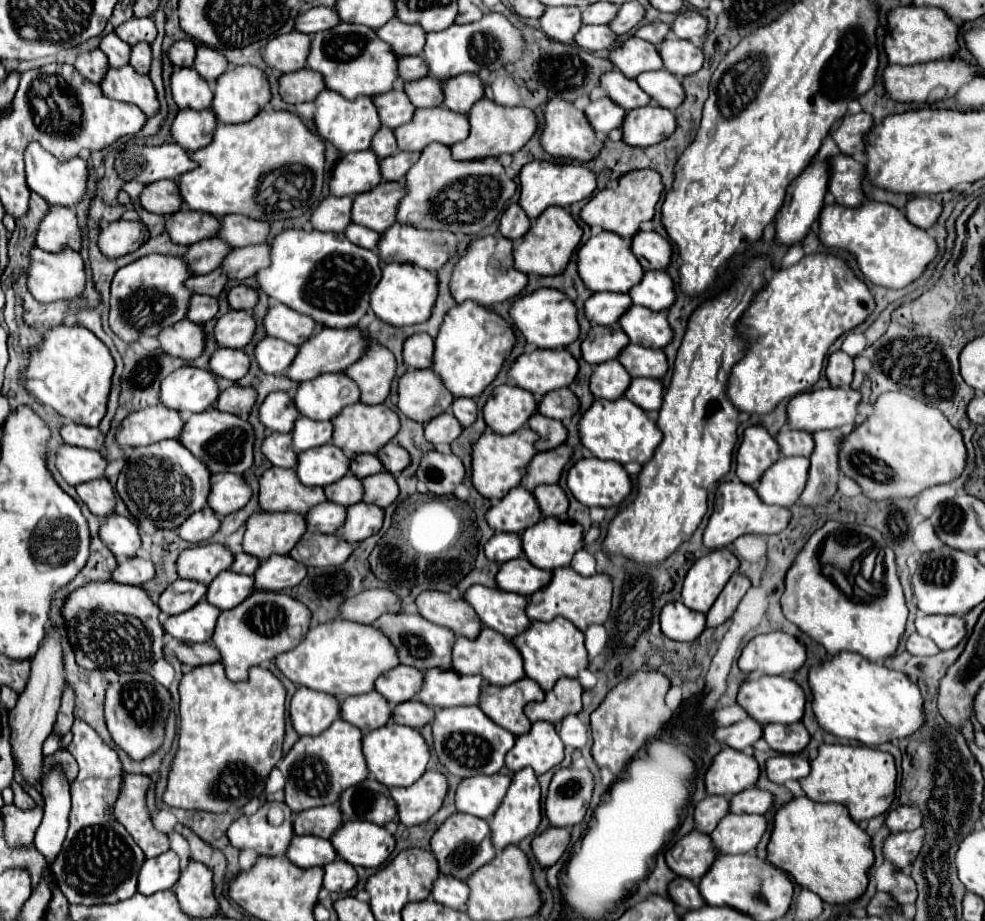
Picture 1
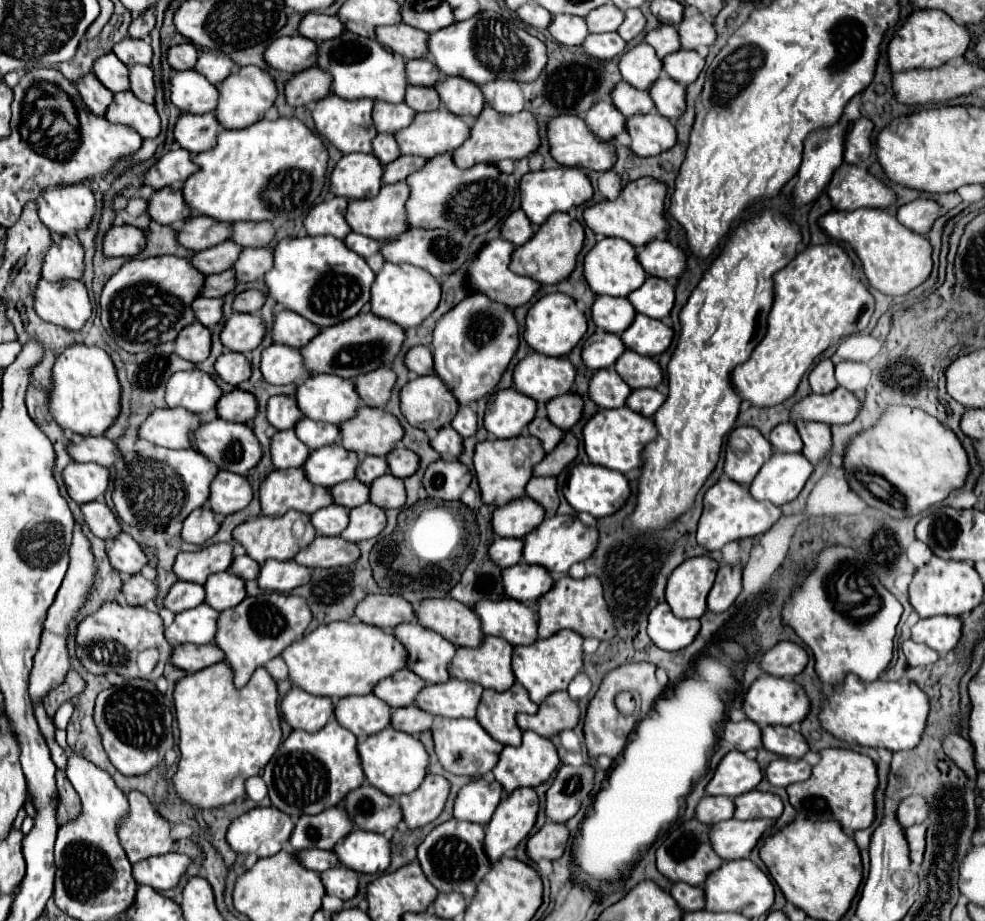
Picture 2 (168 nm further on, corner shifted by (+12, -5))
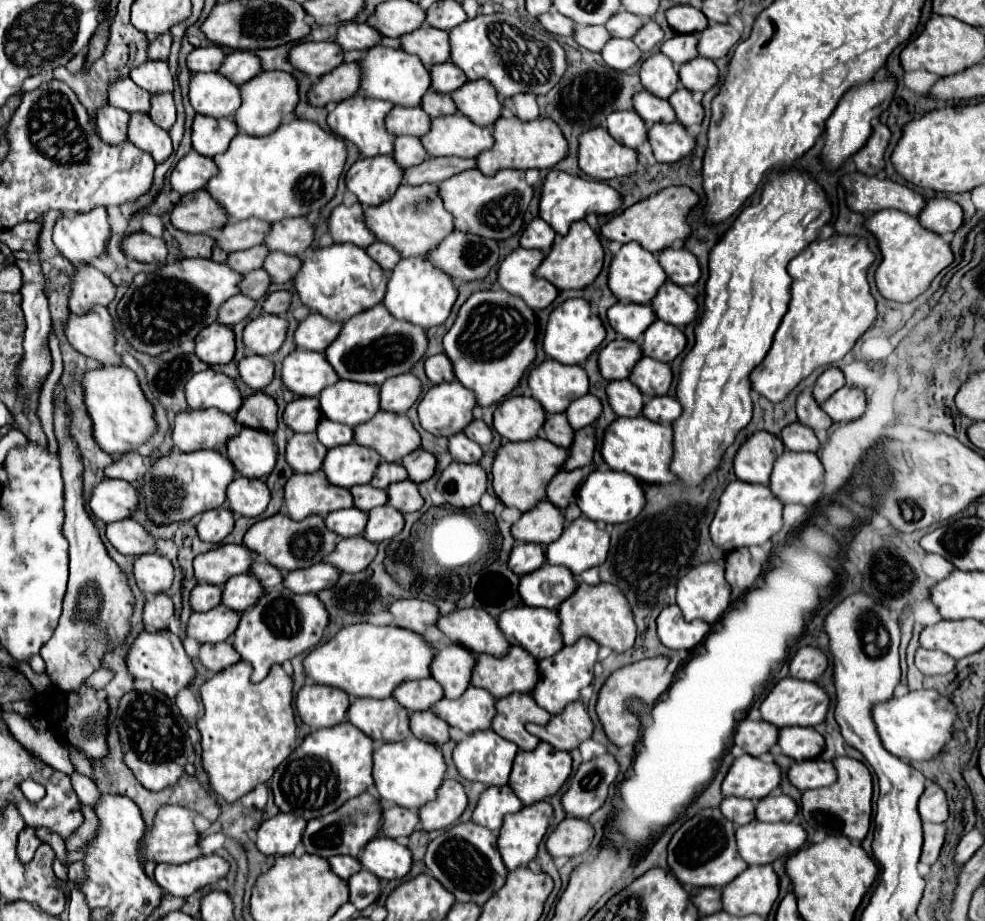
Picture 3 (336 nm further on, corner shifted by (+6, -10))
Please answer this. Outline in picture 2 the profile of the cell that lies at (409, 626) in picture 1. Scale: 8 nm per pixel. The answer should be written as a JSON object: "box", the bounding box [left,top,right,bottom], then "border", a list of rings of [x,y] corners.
{"box":[394,623,456,683],"border":[[[402,623],[394,635],[408,649],[408,669],[422,677],[426,683],[446,683],[450,679],[448,663],[456,647],[436,631],[424,629],[420,623]]]}

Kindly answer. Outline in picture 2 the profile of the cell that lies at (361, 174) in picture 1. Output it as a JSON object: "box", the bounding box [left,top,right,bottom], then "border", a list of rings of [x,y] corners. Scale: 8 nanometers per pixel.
{"box":[330,153,384,199],"border":[[[372,153],[344,155],[332,171],[330,191],[346,199],[374,197],[382,187],[382,171],[384,165]]]}

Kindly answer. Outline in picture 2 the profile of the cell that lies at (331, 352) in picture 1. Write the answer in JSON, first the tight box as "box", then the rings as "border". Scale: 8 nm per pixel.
{"box":[302,311,406,379],"border":[[[362,311],[354,319],[346,319],[346,323],[338,323],[334,327],[322,329],[302,349],[304,365],[312,373],[334,373],[344,379],[354,379],[378,367],[390,367],[404,339],[406,339],[406,333],[402,327],[398,327],[398,323],[390,323],[390,319],[384,321],[370,311]]]}

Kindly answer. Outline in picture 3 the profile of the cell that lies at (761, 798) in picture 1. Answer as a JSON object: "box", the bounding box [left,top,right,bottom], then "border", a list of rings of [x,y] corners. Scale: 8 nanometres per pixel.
{"box":[756,792,798,822],"border":[[[772,792],[756,804],[756,820],[760,822],[790,822],[798,812],[796,802],[780,792]]]}

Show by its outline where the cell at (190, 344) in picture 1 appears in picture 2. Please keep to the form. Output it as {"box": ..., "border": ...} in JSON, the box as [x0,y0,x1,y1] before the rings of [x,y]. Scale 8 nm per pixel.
{"box":[176,321,212,363],"border":[[[194,321],[184,327],[176,339],[176,353],[192,363],[200,363],[210,355],[212,349],[212,333],[206,325]]]}

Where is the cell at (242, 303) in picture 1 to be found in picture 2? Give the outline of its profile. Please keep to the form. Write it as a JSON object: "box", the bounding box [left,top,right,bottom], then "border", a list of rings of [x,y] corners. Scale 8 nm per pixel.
{"box":[234,289,266,313],"border":[[[250,289],[240,293],[234,299],[234,311],[242,311],[242,313],[258,313],[260,307],[266,303],[266,293],[258,291],[258,289]]]}

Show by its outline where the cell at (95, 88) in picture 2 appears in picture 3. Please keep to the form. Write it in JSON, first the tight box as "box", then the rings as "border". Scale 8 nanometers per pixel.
{"box":[96,104,128,144],"border":[[[104,104],[96,112],[96,130],[98,136],[108,144],[118,144],[126,140],[126,126],[128,126],[128,112],[114,108],[112,104]]]}

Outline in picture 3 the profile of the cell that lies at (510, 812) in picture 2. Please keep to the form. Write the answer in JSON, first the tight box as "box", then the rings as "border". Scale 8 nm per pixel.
{"box":[498,800,552,870],"border":[[[546,800],[534,802],[514,814],[504,816],[504,824],[498,834],[498,850],[508,870],[526,866],[530,860],[534,860],[550,816],[552,806]]]}

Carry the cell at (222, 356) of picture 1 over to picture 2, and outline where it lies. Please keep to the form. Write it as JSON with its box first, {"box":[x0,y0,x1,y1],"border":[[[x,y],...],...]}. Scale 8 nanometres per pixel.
{"box":[216,351,252,387],"border":[[[232,351],[218,357],[216,371],[222,377],[222,381],[226,381],[234,387],[238,387],[242,381],[248,381],[252,375],[252,367],[250,367],[250,361],[246,359],[246,355],[232,353]]]}

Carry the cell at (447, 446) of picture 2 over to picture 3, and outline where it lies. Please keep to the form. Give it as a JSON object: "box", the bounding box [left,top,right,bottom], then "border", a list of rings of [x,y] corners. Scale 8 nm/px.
{"box":[448,432,482,462],"border":[[[462,432],[454,434],[448,438],[448,452],[456,462],[478,462],[482,458],[482,448],[472,442],[470,438],[466,438]]]}

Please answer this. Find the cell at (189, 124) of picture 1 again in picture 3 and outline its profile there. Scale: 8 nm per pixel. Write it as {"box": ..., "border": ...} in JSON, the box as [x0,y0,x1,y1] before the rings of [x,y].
{"box":[192,114,238,156],"border":[[[196,114],[192,124],[192,146],[198,154],[216,156],[228,150],[230,140],[238,134],[234,118],[210,118]]]}

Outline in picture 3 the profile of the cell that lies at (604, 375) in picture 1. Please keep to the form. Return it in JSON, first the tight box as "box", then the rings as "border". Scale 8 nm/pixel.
{"box":[606,380,644,416],"border":[[[614,380],[606,386],[610,408],[618,416],[638,416],[644,406],[644,396],[630,380]]]}

